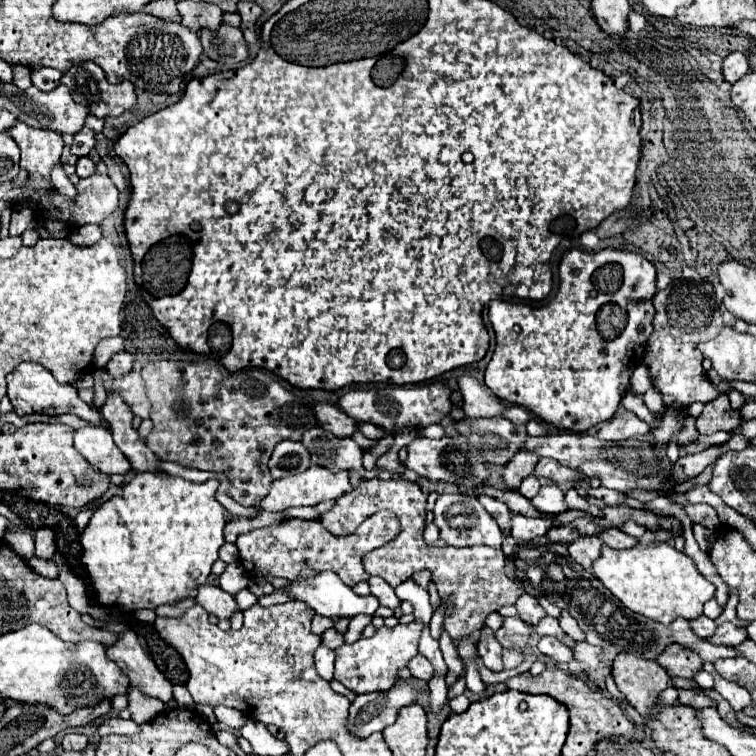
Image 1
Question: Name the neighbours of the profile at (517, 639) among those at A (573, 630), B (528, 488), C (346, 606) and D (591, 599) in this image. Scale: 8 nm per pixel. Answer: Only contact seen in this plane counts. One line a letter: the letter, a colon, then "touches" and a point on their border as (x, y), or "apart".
A: apart
B: apart
C: apart
D: apart

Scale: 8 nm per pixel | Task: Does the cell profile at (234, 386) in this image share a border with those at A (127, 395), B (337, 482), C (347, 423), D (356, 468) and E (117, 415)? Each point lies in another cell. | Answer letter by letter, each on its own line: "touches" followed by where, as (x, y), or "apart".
A: touches (145, 392)
B: touches (268, 493)
C: touches (315, 415)
D: touches (307, 430)
E: touches (152, 450)

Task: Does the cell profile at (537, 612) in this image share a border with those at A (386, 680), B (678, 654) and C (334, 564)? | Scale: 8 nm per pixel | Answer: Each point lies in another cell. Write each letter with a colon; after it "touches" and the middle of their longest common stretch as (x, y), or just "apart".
A: apart
B: apart
C: apart

